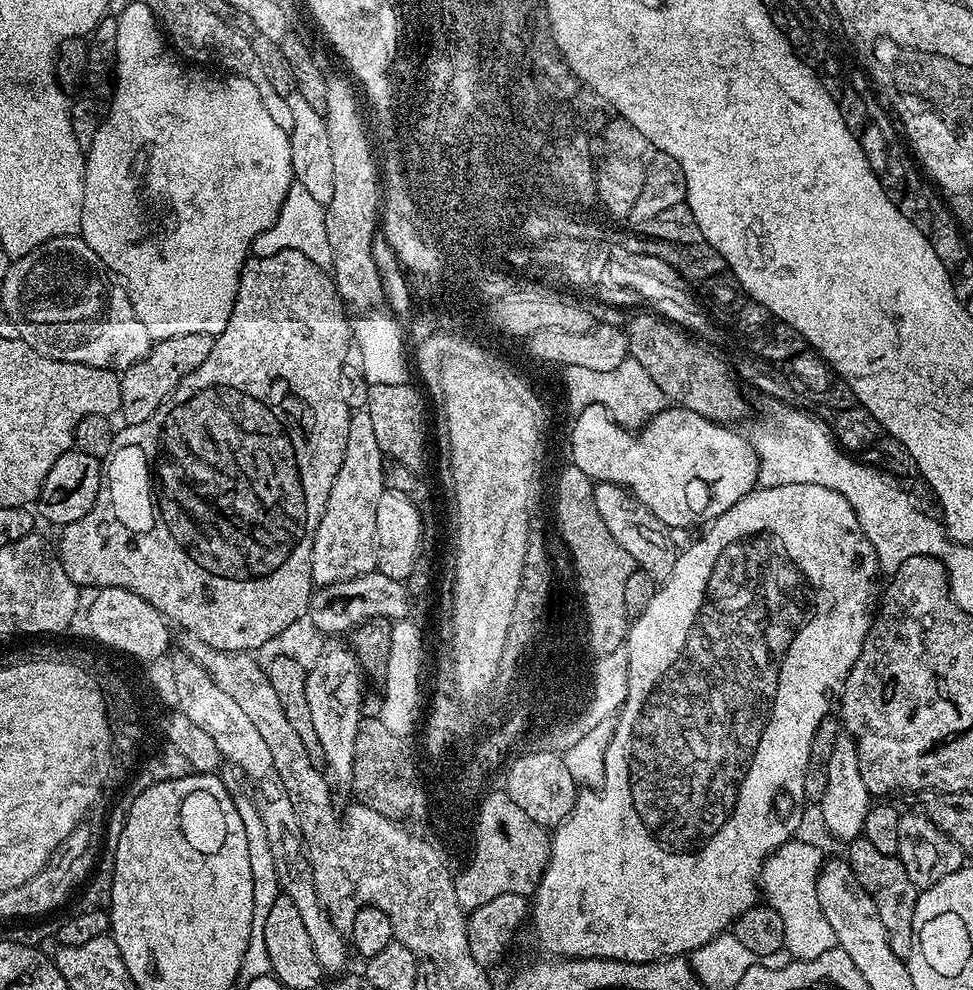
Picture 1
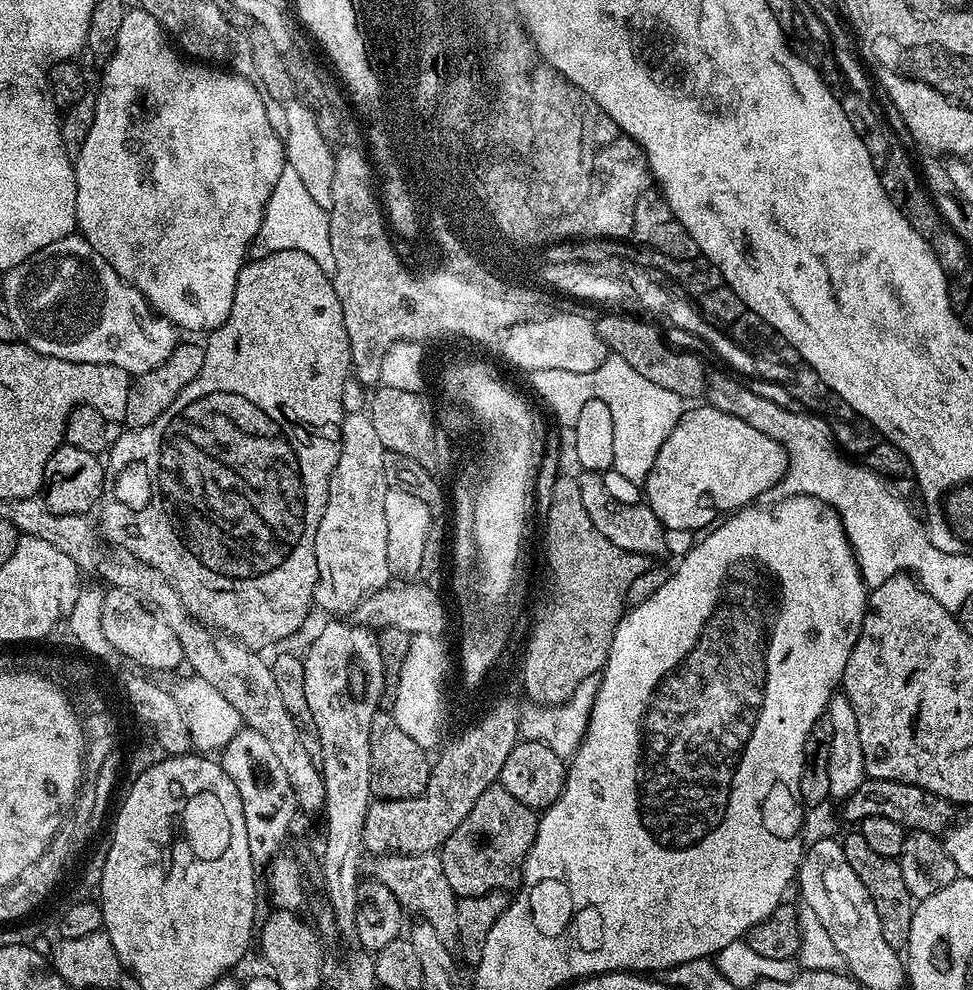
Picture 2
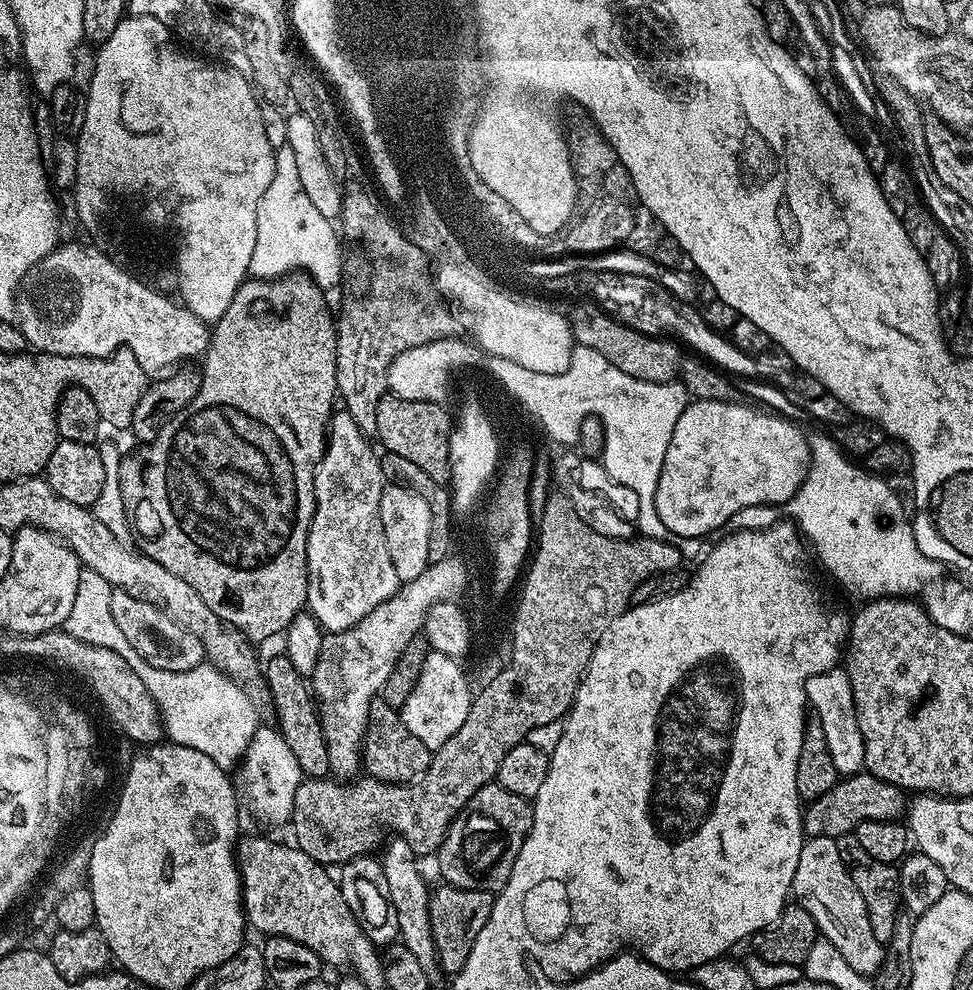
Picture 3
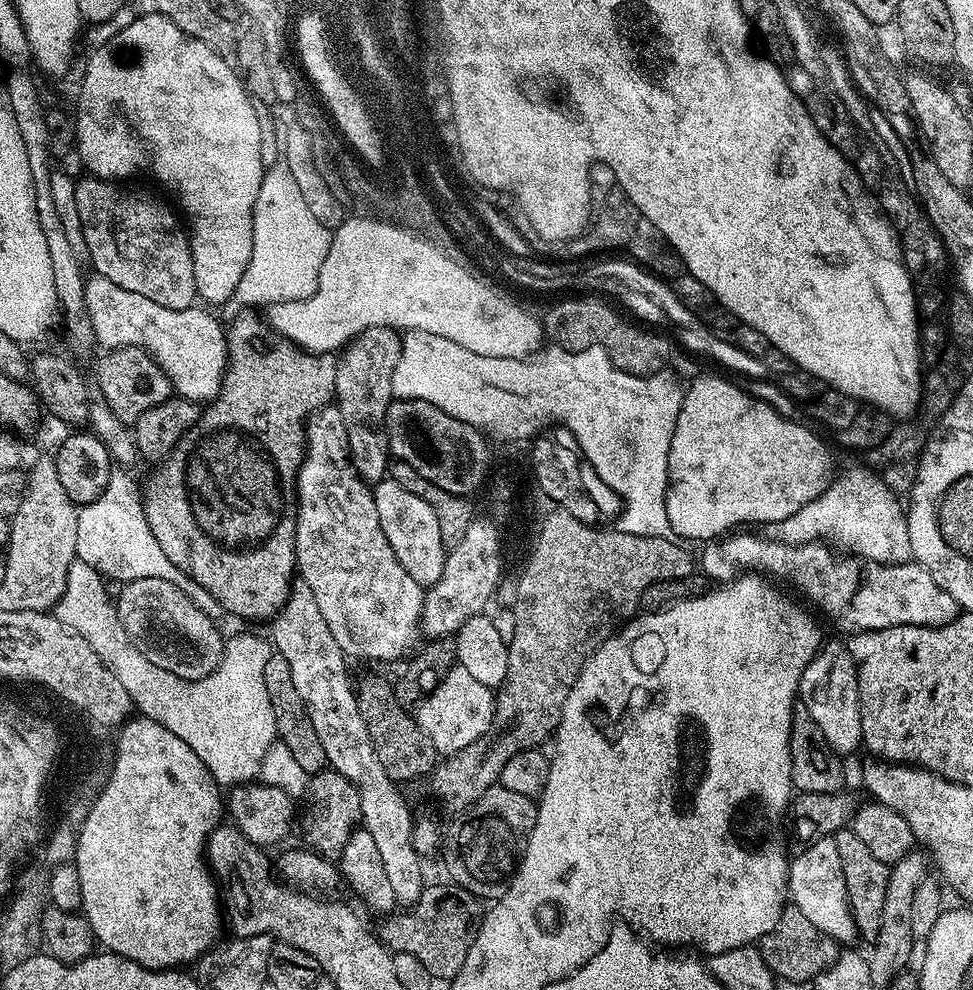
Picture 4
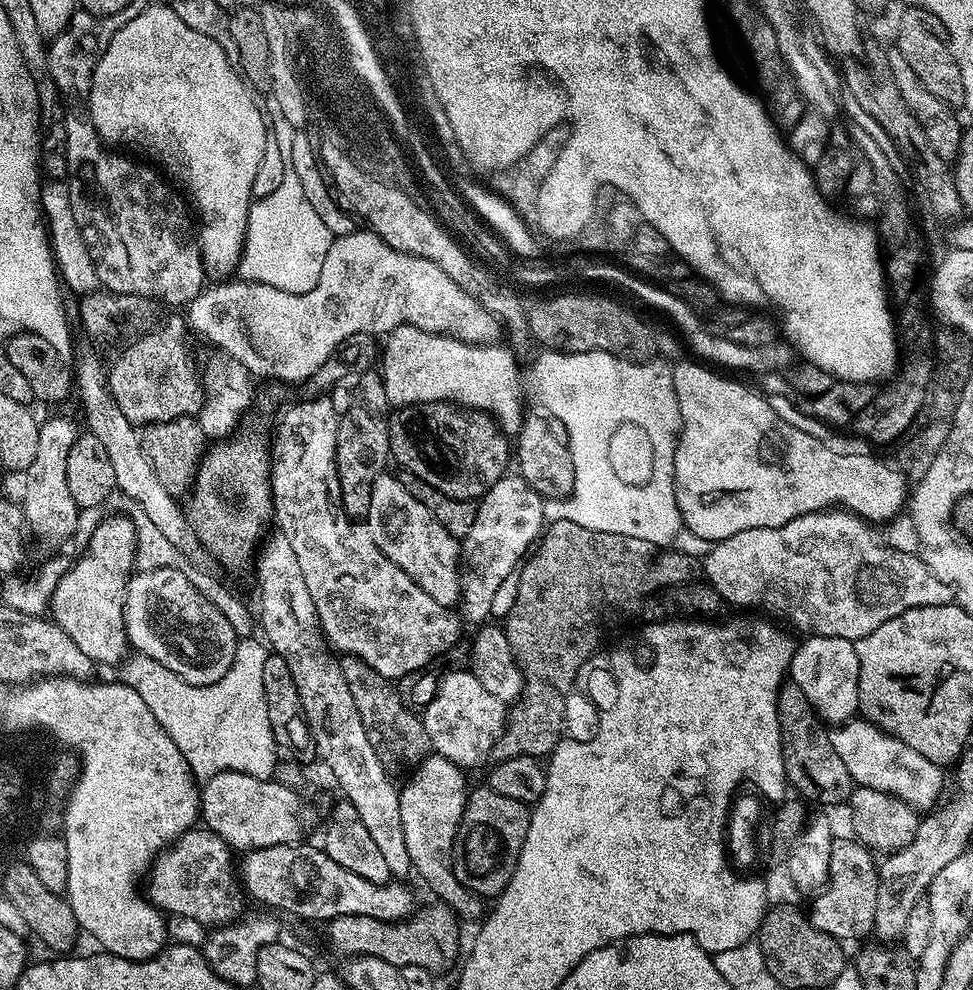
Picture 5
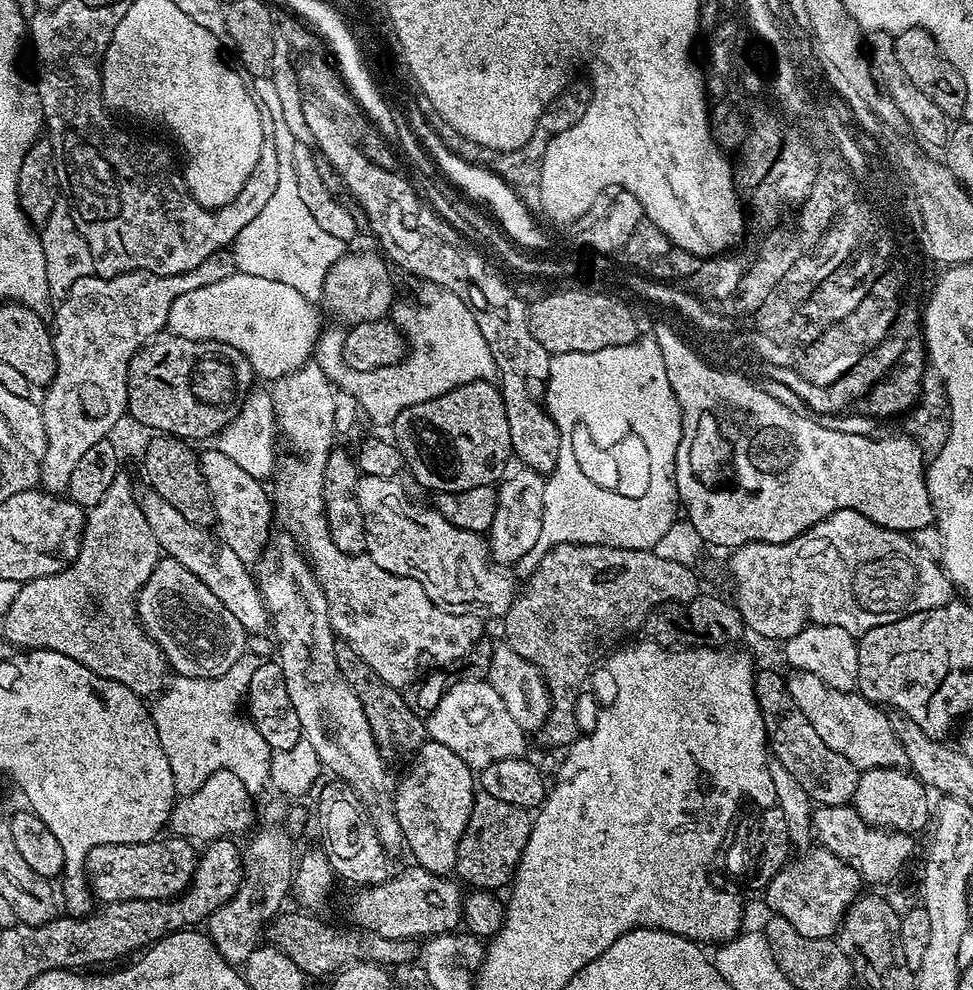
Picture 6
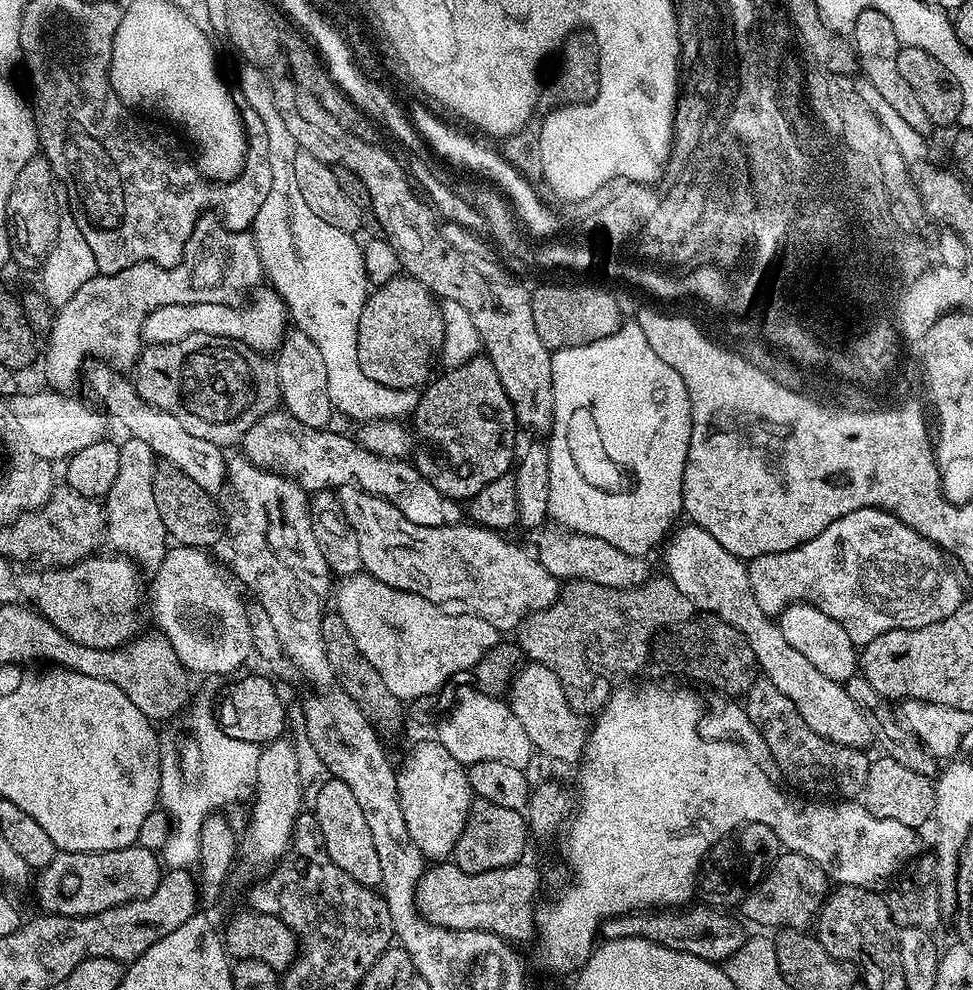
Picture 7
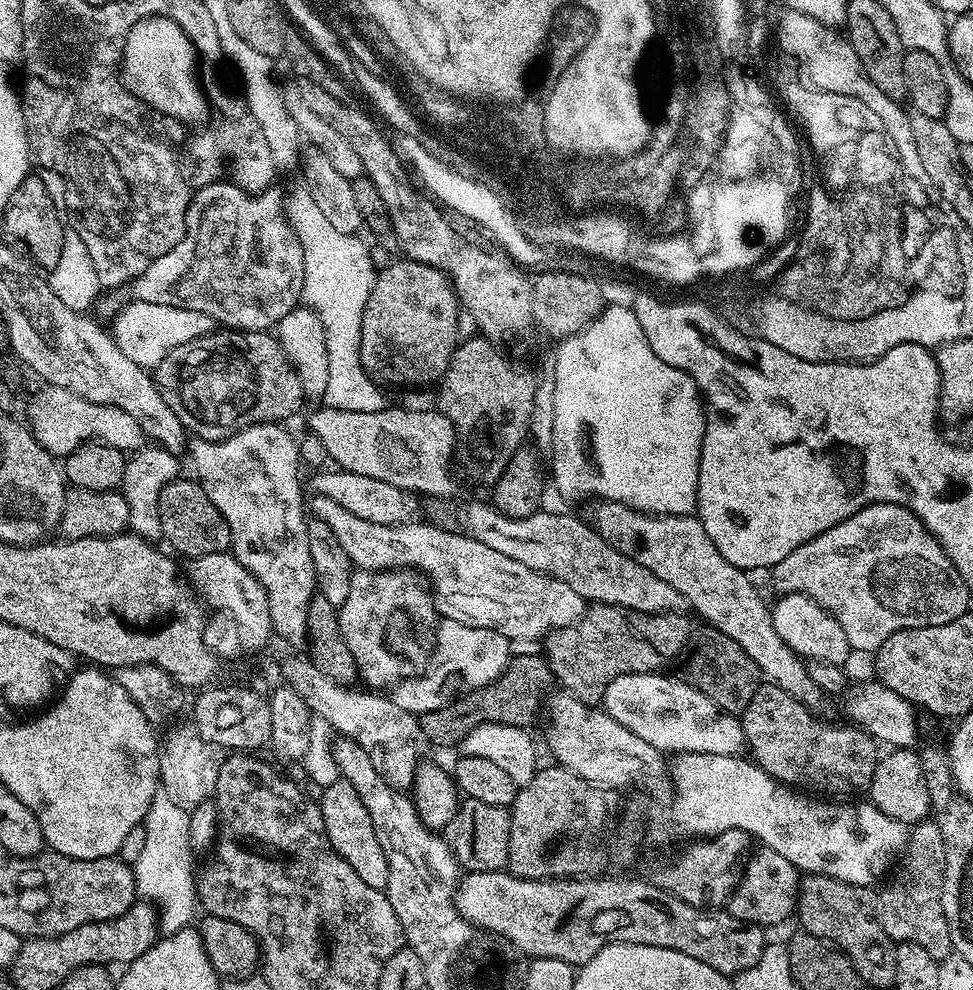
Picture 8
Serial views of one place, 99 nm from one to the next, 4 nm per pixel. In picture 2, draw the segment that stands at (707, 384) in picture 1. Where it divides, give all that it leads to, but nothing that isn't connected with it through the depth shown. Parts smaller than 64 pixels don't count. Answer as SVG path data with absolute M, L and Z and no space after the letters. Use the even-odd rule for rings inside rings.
M604 314L601 320L595 321L596 333L602 338L602 342L608 347L613 356L621 356L642 378L650 378L658 386L666 390L674 390L674 394L685 398L691 398L705 391L706 367L692 352L679 352L671 348L660 337L660 332L655 323L644 318L637 318L632 314Z

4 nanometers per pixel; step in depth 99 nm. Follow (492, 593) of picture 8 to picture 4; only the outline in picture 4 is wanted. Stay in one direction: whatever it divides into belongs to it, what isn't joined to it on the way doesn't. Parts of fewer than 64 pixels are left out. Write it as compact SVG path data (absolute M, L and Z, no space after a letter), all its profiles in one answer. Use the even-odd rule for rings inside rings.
M385 478L375 485L372 493L374 506L378 506L378 522L382 522L382 534L386 534L386 542L394 550L398 562L421 586L431 586L438 582L442 574L446 549L442 542L442 534L438 534L438 518L434 518L434 510L418 498L418 494L410 494L398 482Z

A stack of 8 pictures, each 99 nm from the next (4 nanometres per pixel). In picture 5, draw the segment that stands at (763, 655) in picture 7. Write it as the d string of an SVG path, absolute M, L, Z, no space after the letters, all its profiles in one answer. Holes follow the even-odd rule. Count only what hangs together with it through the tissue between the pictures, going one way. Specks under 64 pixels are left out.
M863 718L845 720L835 725L828 737L838 758L842 758L846 770L850 770L853 785L889 792L917 810L931 810L941 803L945 795L945 769L906 746L906 742L886 734L877 724Z

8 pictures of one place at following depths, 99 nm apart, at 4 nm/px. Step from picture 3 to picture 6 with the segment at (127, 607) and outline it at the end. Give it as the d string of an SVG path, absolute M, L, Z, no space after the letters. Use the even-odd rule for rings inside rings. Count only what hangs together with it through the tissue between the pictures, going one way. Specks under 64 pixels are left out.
M161 558L154 566L154 574L146 578L146 586L136 599L136 613L140 616L140 625L148 632L149 638L162 650L162 654L168 659L169 669L176 676L189 676L190 678L218 678L238 662L240 656L246 652L246 633L242 622L218 602L218 598L208 587L190 574L186 566L177 560Z

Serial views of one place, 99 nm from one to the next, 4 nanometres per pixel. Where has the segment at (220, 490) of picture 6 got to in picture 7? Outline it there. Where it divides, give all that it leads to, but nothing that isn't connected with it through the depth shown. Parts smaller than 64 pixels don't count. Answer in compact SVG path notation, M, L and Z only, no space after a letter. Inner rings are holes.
M93 363L87 369L86 380L87 376L93 394L104 403L103 411L109 417L112 415L125 428L128 436L146 442L146 446L150 446L152 453L161 461L173 464L175 468L182 470L186 478L194 478L194 482L198 482L202 490L216 494L219 493L220 487L222 489L225 487L228 478L228 460L221 445L206 442L206 438L194 438L194 434L190 434L190 430L186 430L186 426L182 426L182 422L174 418L174 414L166 414L166 410L156 408L150 402L143 400L135 383L129 377L128 380L124 377L127 375L114 370L111 364Z

